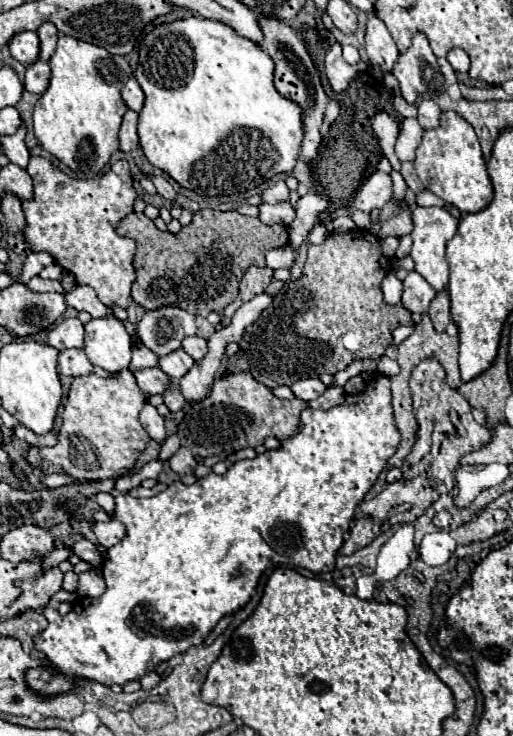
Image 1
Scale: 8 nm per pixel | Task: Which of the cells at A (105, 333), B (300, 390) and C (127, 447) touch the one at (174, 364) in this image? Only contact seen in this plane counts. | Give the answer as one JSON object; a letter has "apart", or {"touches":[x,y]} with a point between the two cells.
{"A":"apart","B":"apart","C":"apart"}

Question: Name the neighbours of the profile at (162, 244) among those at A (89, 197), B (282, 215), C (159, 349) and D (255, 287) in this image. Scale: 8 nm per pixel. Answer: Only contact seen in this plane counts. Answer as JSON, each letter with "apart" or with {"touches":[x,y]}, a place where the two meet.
{"A":{"touches":[133,254]},"B":{"touches":[271,224]},"C":{"touches":[174,306]},"D":{"touches":[239,284]}}

